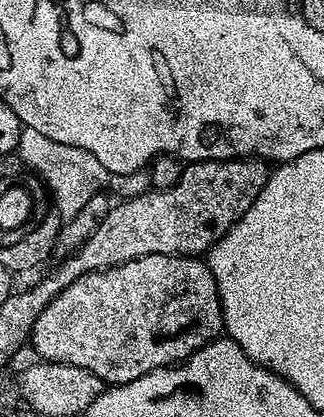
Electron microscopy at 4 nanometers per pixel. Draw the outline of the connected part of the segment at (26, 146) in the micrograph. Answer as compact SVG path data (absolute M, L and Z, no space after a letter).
M23 128L18 139L16 155L27 169L31 168L30 172L43 185L47 184L50 187L50 192L54 195L54 204L58 207L63 221L68 221L79 214L94 193L106 188L104 186L107 181L122 198L138 196L150 186L149 175L145 171L133 172L131 175L110 175L91 151L84 150L83 147L64 146L64 142L55 142L54 139L40 134L40 130Z

